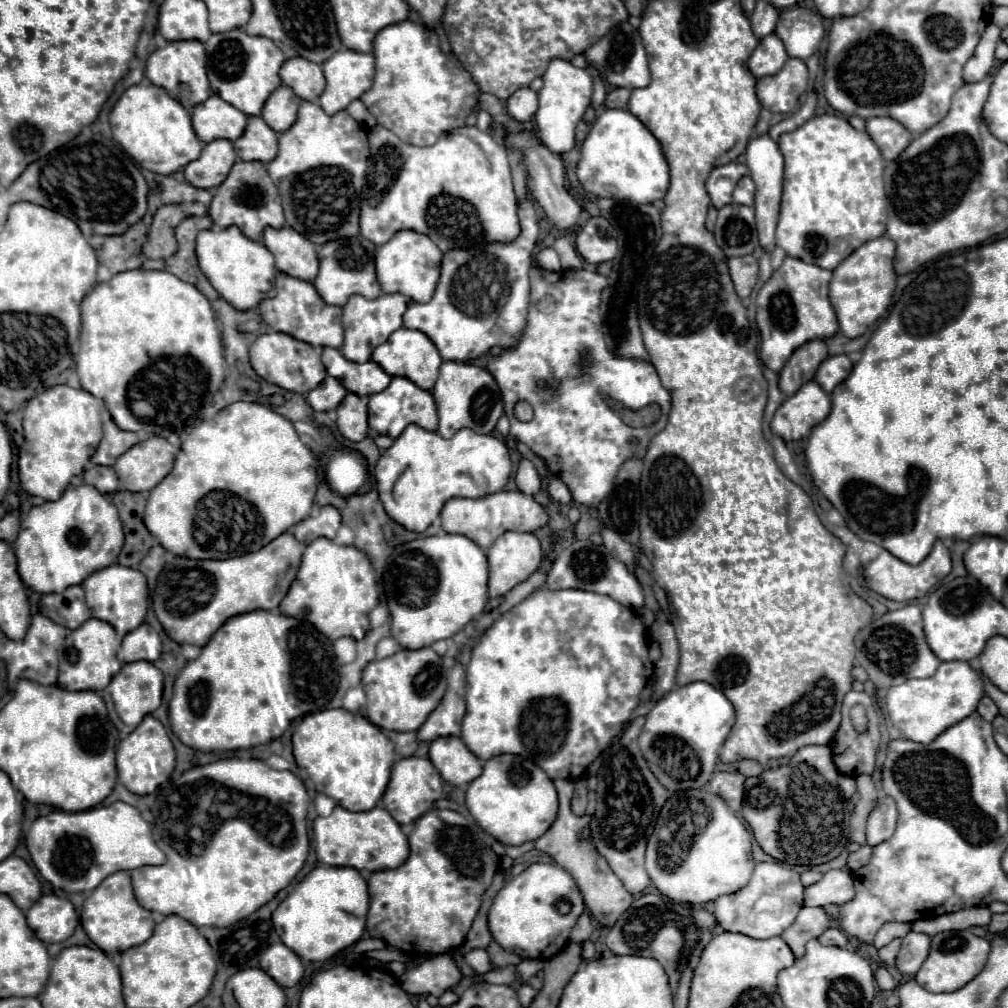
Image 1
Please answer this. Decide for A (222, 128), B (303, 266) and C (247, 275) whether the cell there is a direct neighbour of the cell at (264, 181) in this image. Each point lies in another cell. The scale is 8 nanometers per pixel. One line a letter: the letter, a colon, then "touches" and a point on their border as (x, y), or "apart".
A: apart
B: touches (270, 227)
C: touches (241, 232)

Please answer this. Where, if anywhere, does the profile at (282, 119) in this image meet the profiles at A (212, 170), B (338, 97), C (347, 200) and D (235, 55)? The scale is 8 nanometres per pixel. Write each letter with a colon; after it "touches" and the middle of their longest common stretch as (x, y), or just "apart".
A: apart
B: apart
C: touches (295, 120)
D: touches (268, 98)

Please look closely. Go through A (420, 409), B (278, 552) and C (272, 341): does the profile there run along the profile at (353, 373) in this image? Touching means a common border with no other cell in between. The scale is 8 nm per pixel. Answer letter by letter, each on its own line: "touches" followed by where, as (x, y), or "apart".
A: touches (383, 389)
B: apart
C: touches (322, 362)

